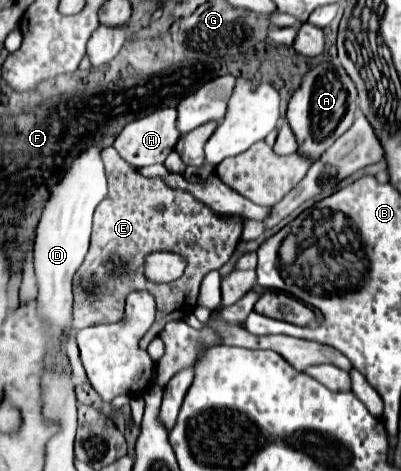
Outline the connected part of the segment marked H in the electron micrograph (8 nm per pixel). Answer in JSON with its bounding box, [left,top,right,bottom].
[114,108,180,168]

